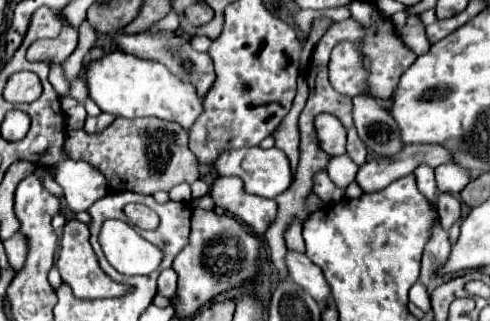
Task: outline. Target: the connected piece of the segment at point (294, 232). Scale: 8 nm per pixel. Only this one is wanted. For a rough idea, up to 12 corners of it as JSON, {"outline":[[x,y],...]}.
{"outline":[[294,220],[286,230],[286,246],[306,252],[302,242],[302,222]]}

